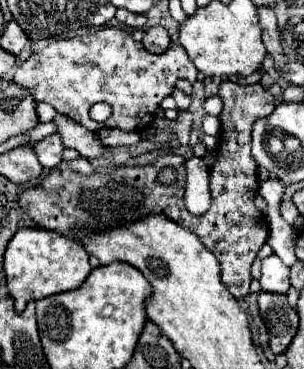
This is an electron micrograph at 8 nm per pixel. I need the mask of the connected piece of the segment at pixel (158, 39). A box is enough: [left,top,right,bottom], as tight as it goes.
[142,26,170,54]

